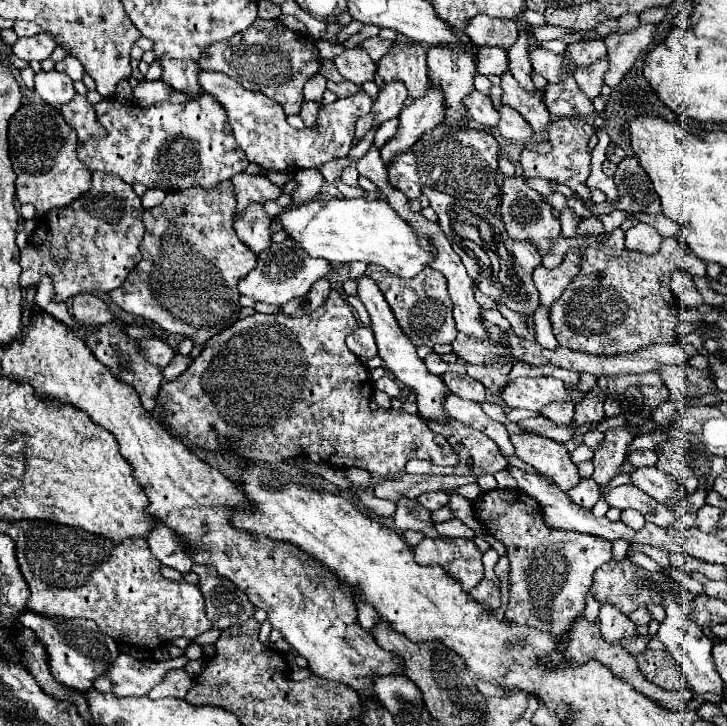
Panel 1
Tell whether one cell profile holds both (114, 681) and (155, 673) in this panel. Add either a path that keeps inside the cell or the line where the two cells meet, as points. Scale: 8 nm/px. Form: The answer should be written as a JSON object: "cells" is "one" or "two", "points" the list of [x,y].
{"cells":"one","points":[[133,675]]}

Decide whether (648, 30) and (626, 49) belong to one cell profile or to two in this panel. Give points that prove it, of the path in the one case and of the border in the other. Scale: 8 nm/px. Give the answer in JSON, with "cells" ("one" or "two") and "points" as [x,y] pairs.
{"cells":"one","points":[[635,37]]}

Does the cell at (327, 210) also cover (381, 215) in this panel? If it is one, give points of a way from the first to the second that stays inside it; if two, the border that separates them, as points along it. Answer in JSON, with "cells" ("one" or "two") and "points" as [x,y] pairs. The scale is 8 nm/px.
{"cells":"one","points":[[354,212]]}

